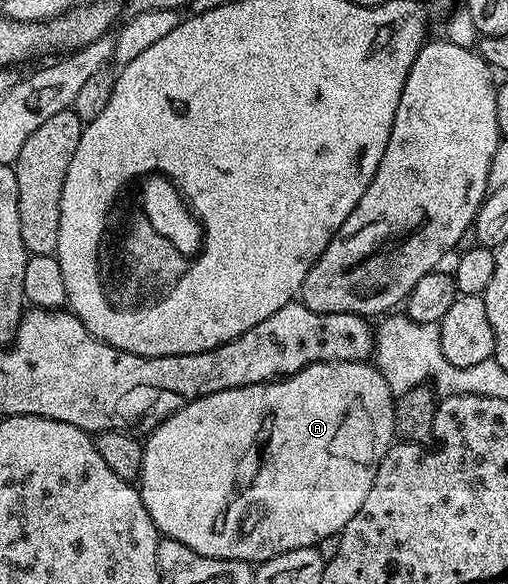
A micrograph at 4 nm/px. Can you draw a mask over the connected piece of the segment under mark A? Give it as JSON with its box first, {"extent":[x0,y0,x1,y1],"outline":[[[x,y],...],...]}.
{"extent":[140,360,396,562],"outline":[[[364,360],[309,364],[296,374],[283,376],[280,380],[267,380],[264,384],[249,384],[232,390],[220,390],[216,394],[196,398],[196,402],[188,402],[188,406],[176,410],[176,414],[157,424],[153,432],[145,437],[140,477],[144,506],[165,539],[182,542],[184,546],[196,550],[196,554],[204,554],[208,558],[261,562],[276,558],[288,550],[313,548],[324,542],[324,538],[339,535],[342,528],[348,526],[348,522],[352,522],[352,514],[360,510],[368,490],[372,490],[376,470],[380,470],[380,462],[384,454],[396,440],[395,399],[396,393],[390,389],[388,382],[384,382],[384,374],[380,374],[380,370],[375,368],[373,363]]]}

